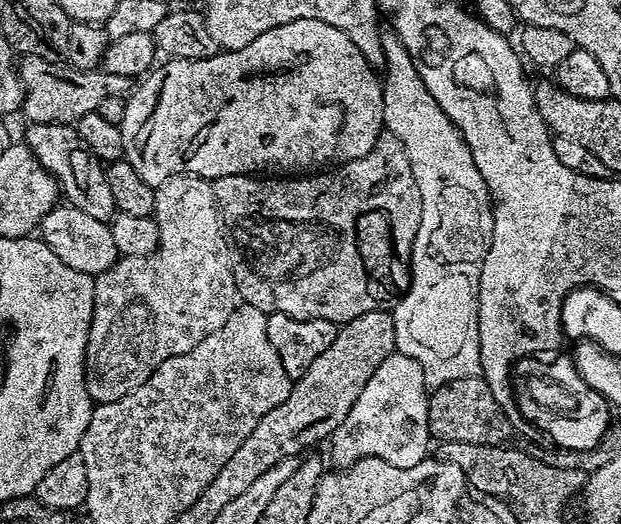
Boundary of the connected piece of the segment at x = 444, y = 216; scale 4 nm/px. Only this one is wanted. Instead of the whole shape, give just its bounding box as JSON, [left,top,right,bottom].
[383,39,493,386]

